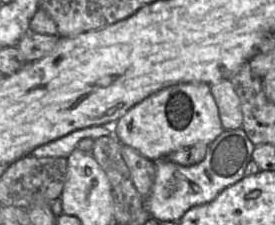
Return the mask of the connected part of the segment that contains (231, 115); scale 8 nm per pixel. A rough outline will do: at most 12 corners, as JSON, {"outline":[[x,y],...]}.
{"outline":[[230,80],[210,84],[223,130],[242,127],[240,100]]}

